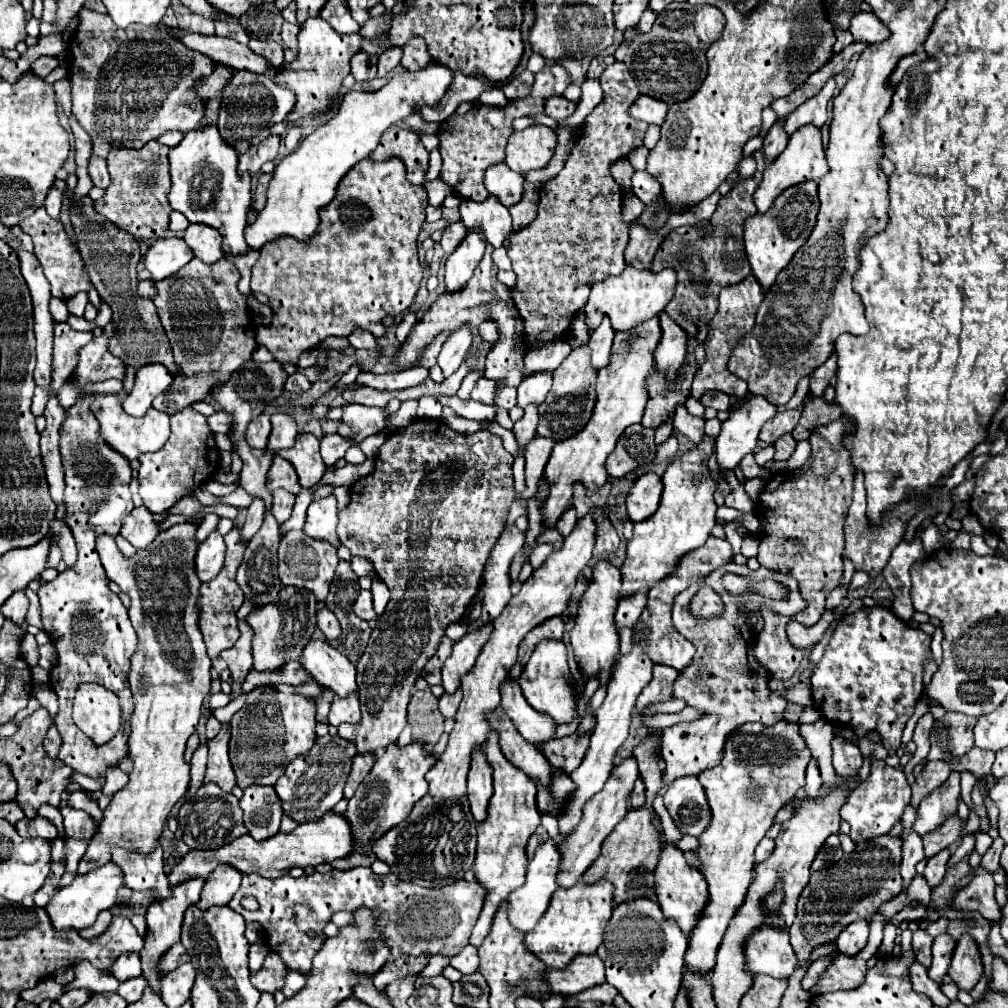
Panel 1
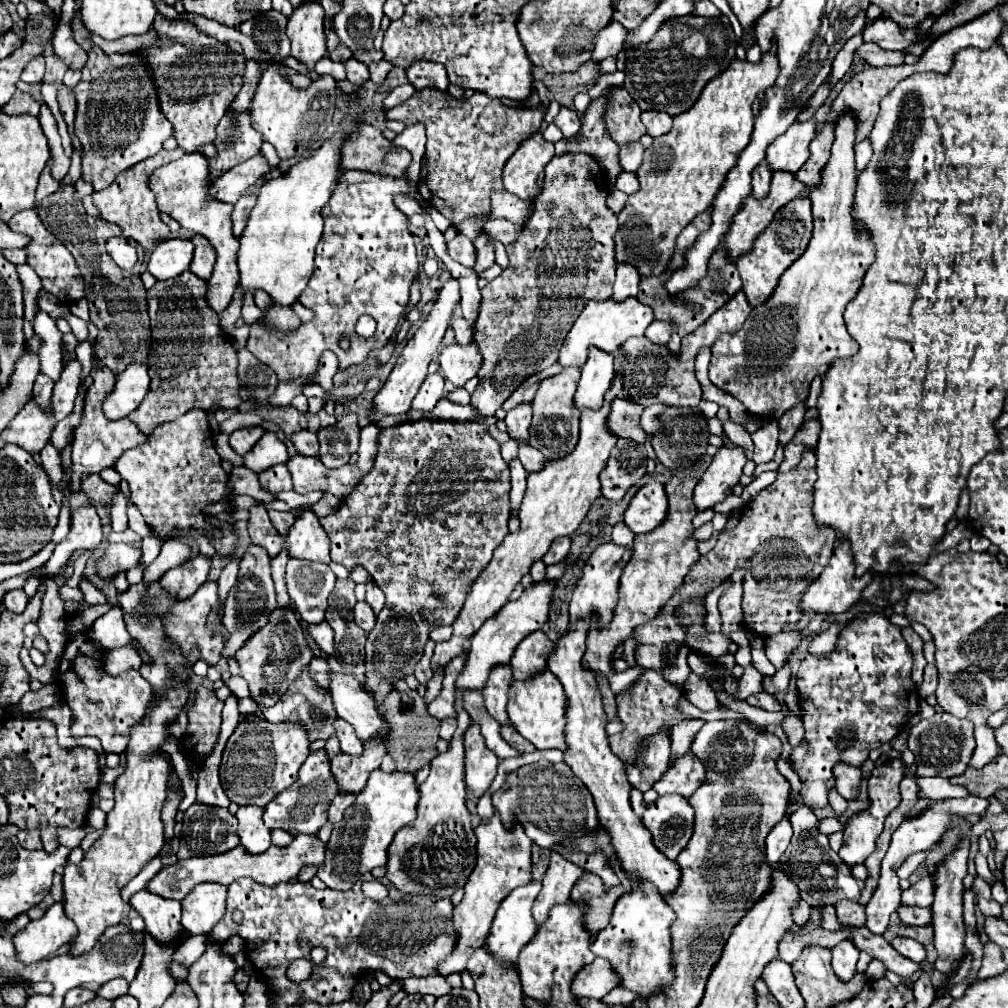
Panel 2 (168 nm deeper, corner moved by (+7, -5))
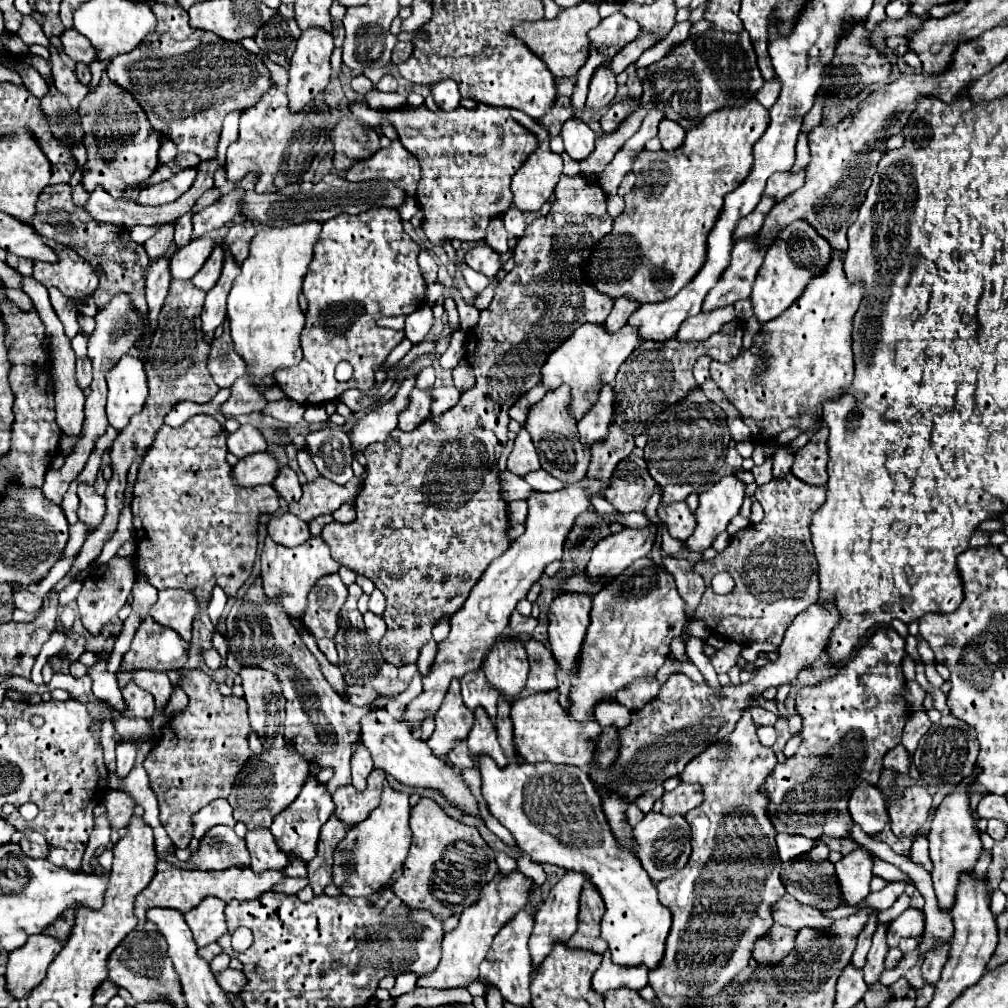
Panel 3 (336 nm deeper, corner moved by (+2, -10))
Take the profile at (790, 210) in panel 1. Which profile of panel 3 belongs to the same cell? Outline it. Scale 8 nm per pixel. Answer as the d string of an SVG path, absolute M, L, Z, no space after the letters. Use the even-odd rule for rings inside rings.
M803 220L789 224L765 252L765 262L753 284L751 302L753 302L755 318L759 320L759 324L763 326L765 322L783 314L803 294L809 280L813 280L815 276L825 272L829 262L831 262L831 246L825 238L821 238Z

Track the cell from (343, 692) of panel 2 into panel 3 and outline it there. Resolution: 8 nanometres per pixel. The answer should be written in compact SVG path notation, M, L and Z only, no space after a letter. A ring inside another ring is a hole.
M383 708L371 710L361 718L361 742L363 742L363 746L369 748L375 768L393 776L397 782L401 782L405 786L415 786L415 788L437 790L447 798L447 802L451 806L459 808L463 814L481 818L479 804L477 804L475 796L471 794L469 786L465 784L461 772L457 772L457 768L441 764L441 760L435 760L435 756L429 752L427 742L415 738L413 732L409 728L405 728L405 724L395 720L387 710L383 710Z

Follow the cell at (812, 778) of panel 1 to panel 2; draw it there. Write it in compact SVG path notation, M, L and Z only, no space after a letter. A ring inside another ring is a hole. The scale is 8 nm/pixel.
M802 806L790 817L793 828L790 847L787 848L776 864L780 865L784 871L788 871L792 881L800 887L800 895L808 905L818 905L818 903L820 905L836 905L842 899L858 901L860 893L864 889L864 881L856 879L850 873L850 869L844 867L844 863L840 861L838 853L834 853L830 849L828 837L826 835L818 835L817 825L819 819L811 810L808 806ZM830 851L832 851L832 855L830 855Z

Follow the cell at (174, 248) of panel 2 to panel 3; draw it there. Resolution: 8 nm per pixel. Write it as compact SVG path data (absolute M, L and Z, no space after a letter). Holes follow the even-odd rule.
M201 236L201 238L191 240L183 250L173 254L171 276L183 278L183 280L193 278L203 268L203 264L207 262L207 258L211 256L215 246L217 246L217 242L209 236Z

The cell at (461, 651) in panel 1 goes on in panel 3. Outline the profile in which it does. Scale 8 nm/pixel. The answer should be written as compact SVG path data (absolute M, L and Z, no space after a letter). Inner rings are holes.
M453 680L439 712L435 714L435 732L427 740L431 752L445 762L447 754L455 748L455 744L467 738L471 726L473 712L461 700L459 680Z

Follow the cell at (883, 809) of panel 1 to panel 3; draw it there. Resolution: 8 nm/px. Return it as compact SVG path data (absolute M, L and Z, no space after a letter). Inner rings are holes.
M859 848L843 856L835 864L835 874L845 906L857 906L869 894L869 882L873 878L873 860L867 850Z

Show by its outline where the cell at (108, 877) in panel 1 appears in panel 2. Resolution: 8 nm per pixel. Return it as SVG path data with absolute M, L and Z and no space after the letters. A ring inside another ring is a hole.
M54 903L44 917L30 921L24 931L16 933L14 945L22 963L34 963L56 953L56 949L74 939L76 927L74 921L64 915L64 903Z

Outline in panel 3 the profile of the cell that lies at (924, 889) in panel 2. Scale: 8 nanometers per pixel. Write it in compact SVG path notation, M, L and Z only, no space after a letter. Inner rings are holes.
M907 908L899 918L895 918L889 928L887 928L887 946L895 948L899 945L899 940L903 936L911 936L917 938L923 932L925 926L925 916L921 910L915 908Z

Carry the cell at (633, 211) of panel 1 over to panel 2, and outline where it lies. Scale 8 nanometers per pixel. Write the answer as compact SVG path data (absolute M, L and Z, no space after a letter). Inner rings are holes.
M618 189L610 191L610 195L608 195L608 209L612 209L612 213L618 215L618 213L624 209L626 199L628 199L628 197L626 197L622 191L618 191Z

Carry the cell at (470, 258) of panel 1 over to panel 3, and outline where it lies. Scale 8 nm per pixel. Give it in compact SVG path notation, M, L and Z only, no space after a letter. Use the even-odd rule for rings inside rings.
M407 378L399 386L397 396L393 400L389 400L381 406L375 406L363 418L359 418L359 422L353 426L353 430L349 434L353 456L365 452L365 448L375 442L387 440L389 432L393 432L397 428L397 412L401 412L401 408L405 408L409 390L413 390L413 386L415 386L415 378Z

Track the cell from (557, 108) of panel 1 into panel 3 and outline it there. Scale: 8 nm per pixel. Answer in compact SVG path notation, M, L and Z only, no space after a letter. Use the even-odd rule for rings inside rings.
M571 118L563 124L561 138L563 138L563 144L565 144L565 152L577 162L589 158L589 154L595 150L593 130L577 118Z

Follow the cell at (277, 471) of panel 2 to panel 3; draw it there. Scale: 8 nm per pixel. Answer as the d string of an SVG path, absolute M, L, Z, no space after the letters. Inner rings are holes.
M283 468L279 476L273 482L273 488L281 494L283 500L287 502L297 502L301 498L301 484L297 474L291 468Z

